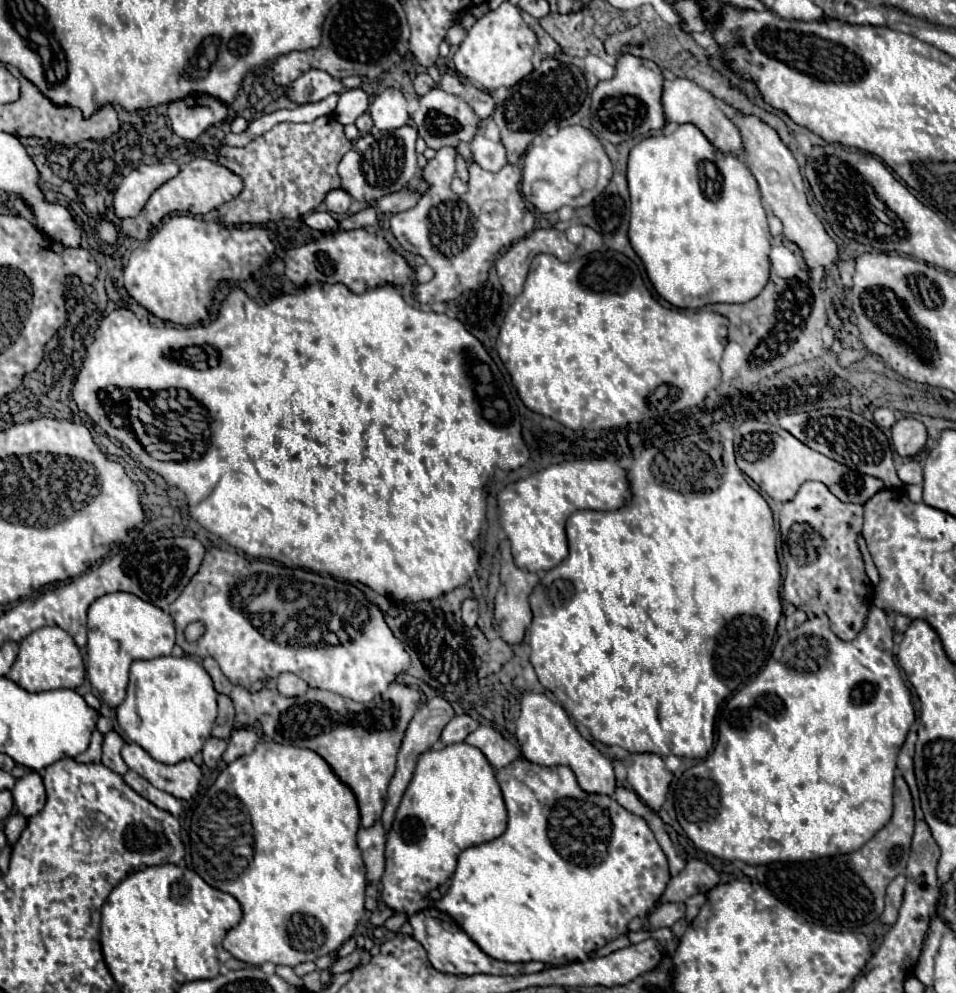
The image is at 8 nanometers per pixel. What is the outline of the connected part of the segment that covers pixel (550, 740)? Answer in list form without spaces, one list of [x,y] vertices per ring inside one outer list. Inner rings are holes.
[[[523,693],[521,697],[521,715],[515,721],[517,725],[517,741],[521,745],[523,757],[531,763],[553,767],[553,765],[567,765],[573,769],[577,783],[587,793],[599,795],[613,795],[615,791],[615,773],[611,761],[593,747],[577,727],[569,721],[567,713],[549,697],[541,693]]]

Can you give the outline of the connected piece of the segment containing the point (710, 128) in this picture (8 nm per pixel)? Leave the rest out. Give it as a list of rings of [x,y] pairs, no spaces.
[[[671,79],[671,81],[665,81],[661,103],[663,103],[665,117],[669,121],[673,121],[673,123],[693,123],[721,151],[733,151],[733,153],[741,151],[743,145],[741,145],[741,135],[739,135],[737,127],[719,109],[715,97],[709,91],[701,89],[697,83],[693,83],[689,79]]]

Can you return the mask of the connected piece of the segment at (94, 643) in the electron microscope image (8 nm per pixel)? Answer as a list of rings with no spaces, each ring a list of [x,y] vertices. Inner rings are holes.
[[[107,593],[95,599],[87,611],[87,677],[99,697],[117,707],[125,699],[129,665],[135,659],[155,659],[171,655],[175,645],[173,619],[159,607],[139,599],[133,593]]]

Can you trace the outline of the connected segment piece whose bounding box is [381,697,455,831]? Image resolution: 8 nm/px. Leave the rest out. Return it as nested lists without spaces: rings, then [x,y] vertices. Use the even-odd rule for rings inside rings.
[[[433,697],[429,701],[425,701],[413,715],[407,731],[405,731],[405,739],[403,739],[403,745],[401,745],[401,751],[399,751],[399,757],[397,757],[397,771],[395,771],[395,777],[391,779],[389,783],[389,795],[387,795],[387,801],[385,801],[385,811],[383,811],[383,817],[381,817],[381,823],[385,827],[385,831],[391,829],[391,823],[393,823],[393,817],[395,817],[395,811],[399,807],[399,801],[413,777],[413,771],[415,771],[415,765],[417,765],[417,759],[421,753],[425,753],[427,749],[433,749],[437,747],[439,743],[439,733],[443,731],[443,725],[447,725],[447,721],[451,721],[451,717],[455,717],[455,711],[453,707],[443,699],[443,697]]]

